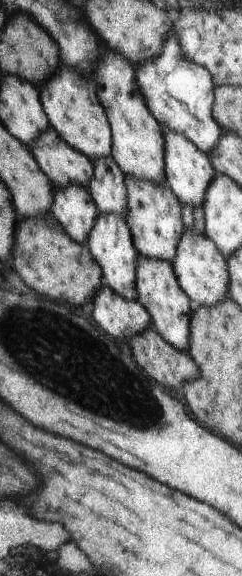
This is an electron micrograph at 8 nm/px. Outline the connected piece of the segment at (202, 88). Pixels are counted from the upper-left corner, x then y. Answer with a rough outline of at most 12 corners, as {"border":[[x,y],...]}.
{"border":[[172,26],[136,82],[169,131],[207,156],[222,138],[215,82]]}

